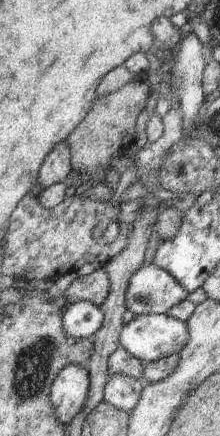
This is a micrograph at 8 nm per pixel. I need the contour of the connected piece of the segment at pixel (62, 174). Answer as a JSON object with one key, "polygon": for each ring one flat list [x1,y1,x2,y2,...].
{"polygon":[[64,141,56,145,44,158,38,181,42,189,45,189,54,183,63,182,68,176,73,176,72,169,69,145]]}

